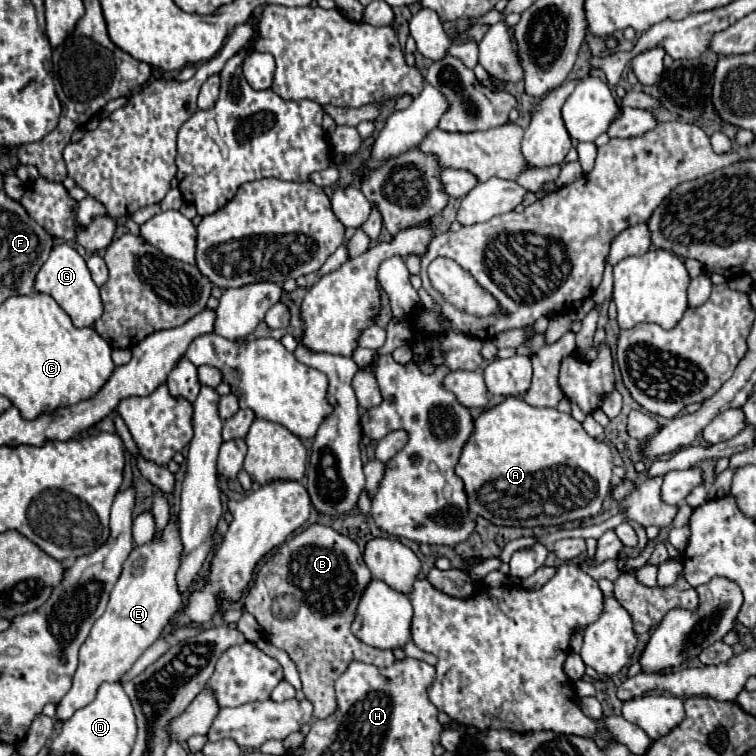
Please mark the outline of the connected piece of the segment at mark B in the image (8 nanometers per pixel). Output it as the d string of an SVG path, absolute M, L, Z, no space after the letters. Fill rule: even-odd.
M312 524L312 526L304 528L300 534L294 534L292 538L288 538L260 566L254 582L246 590L244 608L260 624L264 638L272 646L284 650L296 664L304 694L314 704L314 712L312 712L314 718L326 718L336 710L334 682L352 660L362 660L366 664L374 664L374 666L392 664L394 656L390 650L378 650L378 648L366 646L350 632L350 624L354 622L358 602L360 602L366 586L370 584L370 580L372 580L372 574L370 574L368 566L364 564L362 550L358 548L358 544L354 540L338 534L330 526Z

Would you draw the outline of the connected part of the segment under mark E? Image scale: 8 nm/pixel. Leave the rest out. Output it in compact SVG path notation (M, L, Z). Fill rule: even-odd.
M170 522L162 540L136 546L124 562L122 574L114 584L106 612L94 622L88 638L80 646L78 668L72 678L72 688L56 704L56 720L66 722L72 714L88 706L102 682L120 682L120 678L132 668L132 664L150 648L170 622L174 612L182 606L182 594L176 586L176 572L180 564L182 542L176 526Z

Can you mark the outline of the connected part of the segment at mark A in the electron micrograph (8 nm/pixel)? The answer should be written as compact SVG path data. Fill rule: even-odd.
M508 396L498 406L484 410L474 418L474 432L460 452L454 472L464 482L468 510L496 526L558 526L570 520L592 518L602 510L612 480L612 452L608 444L586 436L580 422L556 408L534 408L522 398ZM540 482L550 486L540 488Z

